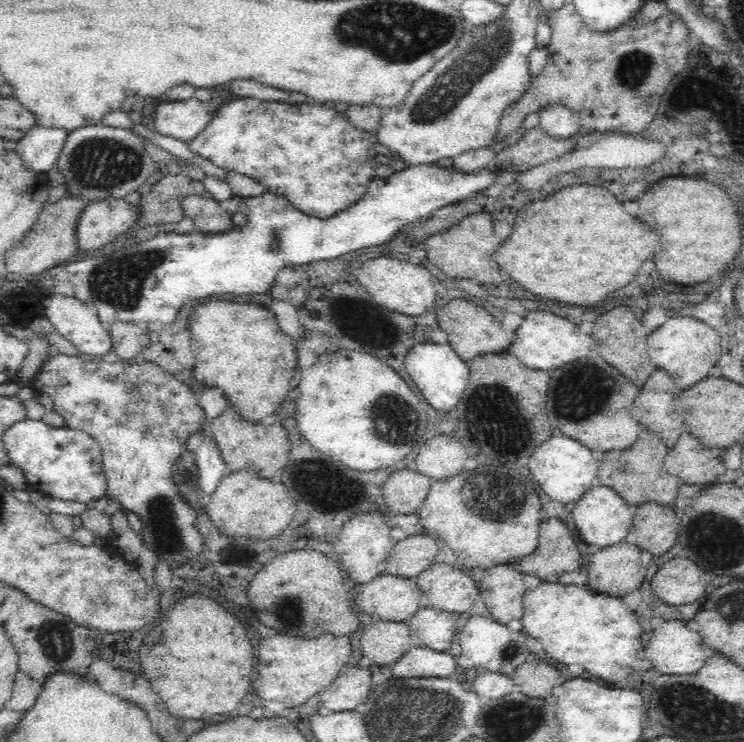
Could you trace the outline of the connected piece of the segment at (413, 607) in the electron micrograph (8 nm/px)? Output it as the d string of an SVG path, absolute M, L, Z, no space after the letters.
M382 573L370 582L365 582L362 592L352 594L356 594L356 598L353 598L355 604L363 608L366 614L374 614L384 621L407 622L420 608L421 591L415 577L406 578Z

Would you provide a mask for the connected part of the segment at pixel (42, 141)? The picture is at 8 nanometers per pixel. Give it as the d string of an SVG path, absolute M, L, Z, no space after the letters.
M36 124L17 141L14 151L21 158L24 168L47 173L55 167L69 132Z

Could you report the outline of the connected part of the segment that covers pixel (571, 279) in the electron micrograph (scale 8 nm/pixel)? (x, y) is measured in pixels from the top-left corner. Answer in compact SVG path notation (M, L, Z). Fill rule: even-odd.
M578 184L560 190L554 198L534 200L526 204L518 212L514 234L501 244L493 254L493 259L499 268L506 270L520 286L532 294L574 306L590 306L604 300L610 292L630 284L646 258L654 254L658 244L658 234L654 234L648 226L644 228L634 216L626 214L624 206L611 192L600 186Z

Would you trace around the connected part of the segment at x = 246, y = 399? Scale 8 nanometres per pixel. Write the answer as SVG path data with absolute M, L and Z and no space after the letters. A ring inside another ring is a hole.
M210 300L194 310L188 326L192 334L191 351L196 355L192 368L194 383L223 390L228 402L248 422L261 422L276 410L278 404L282 404L290 390L290 378L296 368L296 348L292 338L280 330L274 313L266 306Z

